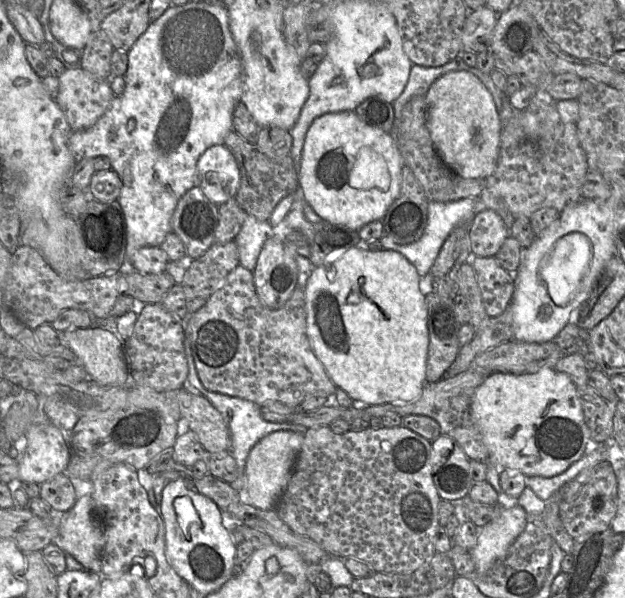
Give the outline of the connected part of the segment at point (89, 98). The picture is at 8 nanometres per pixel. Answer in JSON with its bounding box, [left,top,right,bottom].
[55,67,115,131]

